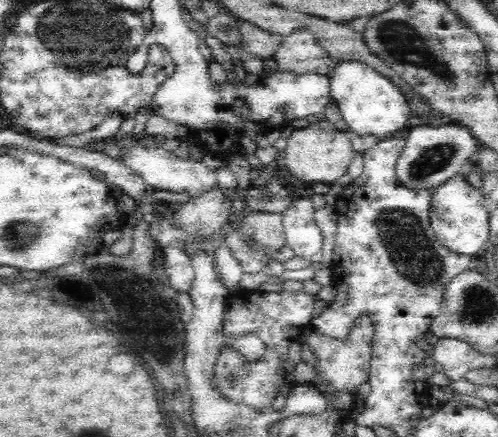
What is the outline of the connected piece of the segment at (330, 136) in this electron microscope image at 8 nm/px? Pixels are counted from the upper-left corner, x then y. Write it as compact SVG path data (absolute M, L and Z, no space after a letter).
M321 119L308 126L295 129L287 138L284 150L284 160L288 170L299 178L312 184L325 182L332 184L346 172L350 160L355 157L350 131L342 131L328 119Z

